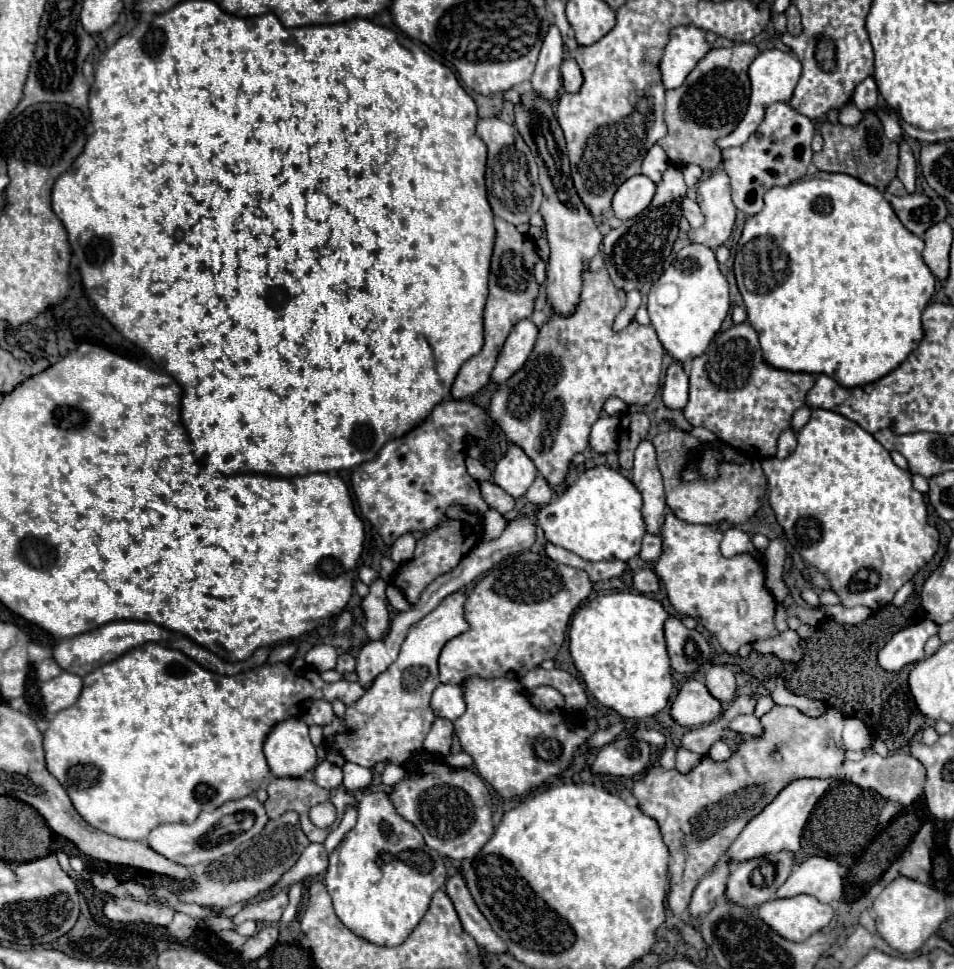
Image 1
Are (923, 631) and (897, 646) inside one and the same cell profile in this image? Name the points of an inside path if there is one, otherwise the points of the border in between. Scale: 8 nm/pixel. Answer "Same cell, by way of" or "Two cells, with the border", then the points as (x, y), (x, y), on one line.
Same cell, by way of (906, 633)

